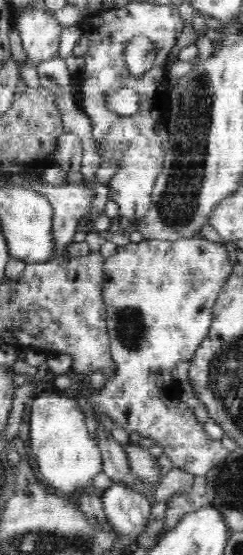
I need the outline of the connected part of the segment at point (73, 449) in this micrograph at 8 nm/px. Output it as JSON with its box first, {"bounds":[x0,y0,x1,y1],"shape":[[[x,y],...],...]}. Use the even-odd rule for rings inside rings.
{"bounds":[29,391,102,494],"shape":[[[46,391],[31,404],[29,452],[35,454],[39,471],[53,488],[63,494],[75,494],[91,486],[91,478],[101,472],[102,449],[89,438],[85,426],[85,408],[78,397]]]}

